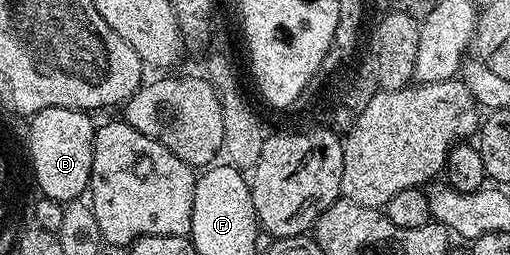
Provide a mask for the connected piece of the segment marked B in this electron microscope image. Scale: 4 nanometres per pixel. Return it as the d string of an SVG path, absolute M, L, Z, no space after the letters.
M42 109L39 119L32 128L32 155L36 159L36 178L43 184L43 198L52 199L55 203L69 204L79 200L87 192L90 173L94 165L94 137L97 124L92 123L93 116L87 111L78 109Z

